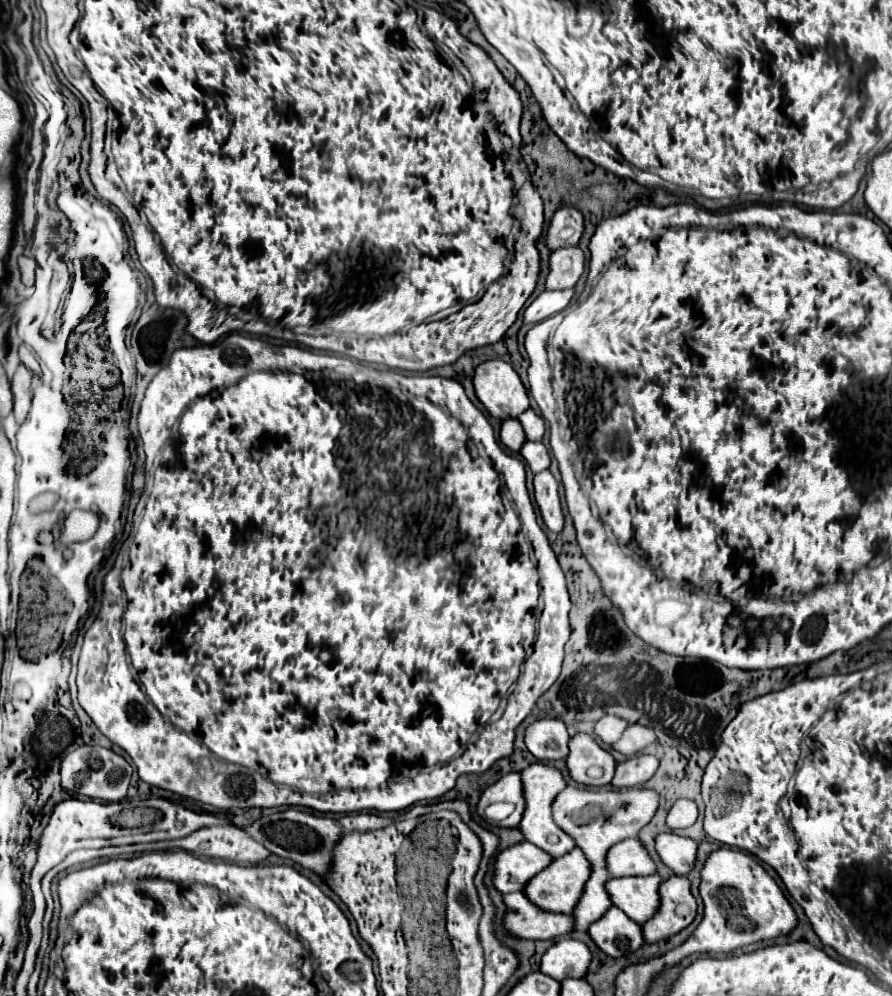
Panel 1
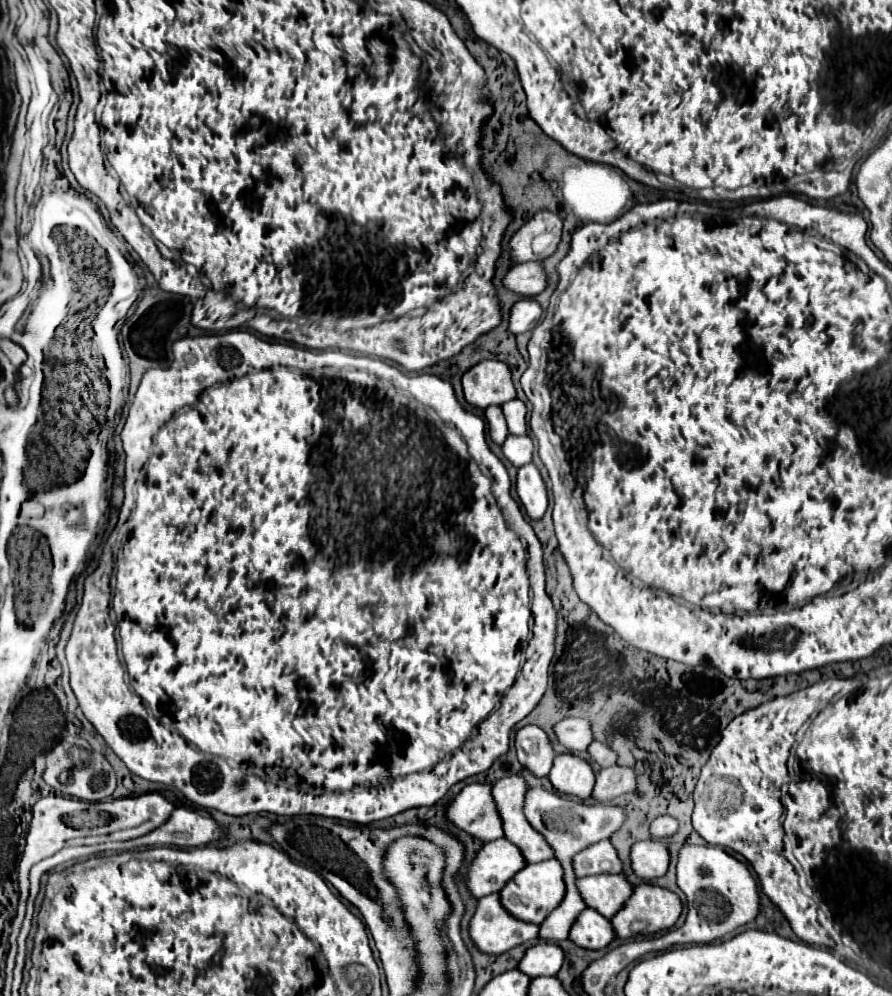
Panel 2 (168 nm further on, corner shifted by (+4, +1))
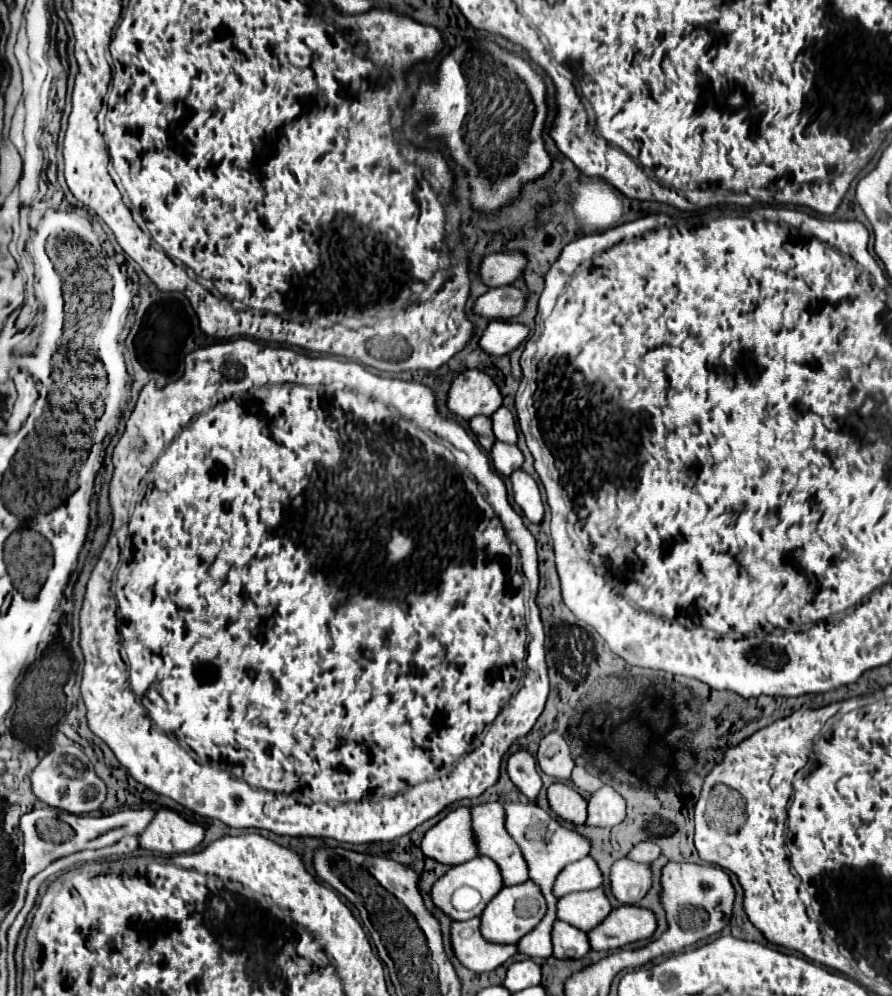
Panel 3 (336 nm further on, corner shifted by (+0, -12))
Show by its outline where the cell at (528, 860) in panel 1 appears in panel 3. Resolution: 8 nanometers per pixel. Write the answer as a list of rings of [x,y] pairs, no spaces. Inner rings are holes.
[[[478,857],[478,859],[470,859],[466,863],[450,867],[432,885],[430,897],[432,897],[434,907],[440,909],[440,911],[444,911],[452,921],[466,921],[466,919],[478,917],[482,913],[482,907],[486,907],[486,903],[500,889],[502,889],[502,877],[498,875],[498,867],[494,867],[494,861],[486,859],[486,857]],[[462,885],[470,885],[470,887],[474,887],[482,895],[480,903],[472,911],[456,911],[450,905],[452,893],[458,887],[462,887]]]

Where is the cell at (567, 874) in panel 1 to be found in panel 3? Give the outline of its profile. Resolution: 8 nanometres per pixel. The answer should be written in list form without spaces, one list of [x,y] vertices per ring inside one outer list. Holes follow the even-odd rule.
[[[530,881],[512,885],[512,887],[502,887],[480,915],[480,935],[488,943],[512,945],[514,939],[520,939],[522,935],[526,935],[526,931],[530,931],[530,927],[534,927],[534,923],[542,919],[542,911],[546,911],[542,893]]]

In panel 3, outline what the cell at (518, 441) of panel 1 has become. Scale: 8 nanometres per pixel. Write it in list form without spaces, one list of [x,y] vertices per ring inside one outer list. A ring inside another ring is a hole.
[[[478,415],[478,417],[470,419],[470,429],[472,429],[472,433],[478,437],[478,443],[480,443],[486,451],[494,445],[496,437],[494,437],[494,431],[492,431],[492,423],[490,423],[490,419],[488,419],[486,415]]]

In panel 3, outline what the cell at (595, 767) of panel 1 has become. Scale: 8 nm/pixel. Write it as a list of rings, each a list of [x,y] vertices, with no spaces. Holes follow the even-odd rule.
[[[566,783],[548,787],[548,805],[562,821],[572,825],[582,825],[586,821],[586,799]]]

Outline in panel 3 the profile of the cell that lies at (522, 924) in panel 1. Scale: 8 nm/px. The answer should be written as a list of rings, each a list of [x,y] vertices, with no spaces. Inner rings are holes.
[[[478,917],[452,923],[450,927],[450,943],[456,959],[474,973],[484,973],[500,967],[506,959],[516,955],[514,945],[498,947],[494,943],[486,943],[478,935]]]

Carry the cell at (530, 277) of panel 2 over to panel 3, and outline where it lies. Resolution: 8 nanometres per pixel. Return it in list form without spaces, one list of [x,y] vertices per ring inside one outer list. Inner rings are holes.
[[[496,287],[496,289],[488,289],[484,295],[480,295],[474,305],[472,311],[480,317],[486,319],[510,319],[516,317],[522,309],[524,309],[524,293],[516,287]]]

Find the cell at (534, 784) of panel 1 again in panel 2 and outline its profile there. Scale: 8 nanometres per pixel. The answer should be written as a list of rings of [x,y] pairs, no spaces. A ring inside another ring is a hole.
[[[522,774],[502,778],[494,784],[494,800],[498,802],[498,812],[502,814],[504,836],[522,850],[528,864],[534,864],[554,858],[554,848],[530,826],[524,816],[526,792],[528,784]]]

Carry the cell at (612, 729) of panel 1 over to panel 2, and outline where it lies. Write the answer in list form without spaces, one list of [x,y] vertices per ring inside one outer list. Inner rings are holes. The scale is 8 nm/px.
[[[566,718],[554,726],[556,740],[570,752],[586,752],[594,740],[592,722],[588,718]]]

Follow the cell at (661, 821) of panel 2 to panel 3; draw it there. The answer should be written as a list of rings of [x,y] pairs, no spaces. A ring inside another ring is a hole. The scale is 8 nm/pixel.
[[[646,839],[634,847],[626,857],[632,859],[634,863],[652,863],[660,855],[660,847],[656,845],[654,839]]]

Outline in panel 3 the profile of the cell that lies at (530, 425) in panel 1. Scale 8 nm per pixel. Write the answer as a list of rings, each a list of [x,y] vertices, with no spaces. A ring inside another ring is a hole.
[[[500,407],[490,419],[492,419],[492,425],[494,425],[494,431],[496,431],[496,439],[498,439],[498,441],[504,441],[504,443],[516,443],[518,431],[516,431],[514,415],[510,413],[510,409]]]

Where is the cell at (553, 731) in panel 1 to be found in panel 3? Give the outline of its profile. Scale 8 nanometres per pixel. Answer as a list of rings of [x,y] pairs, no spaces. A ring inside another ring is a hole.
[[[516,751],[514,755],[510,755],[506,771],[508,771],[510,781],[520,793],[524,793],[530,801],[538,797],[542,781],[536,771],[536,761],[528,751]]]

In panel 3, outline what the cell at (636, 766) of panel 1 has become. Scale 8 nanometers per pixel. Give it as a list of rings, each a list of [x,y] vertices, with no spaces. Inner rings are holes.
[[[600,787],[596,793],[588,797],[588,819],[586,825],[590,827],[614,827],[624,821],[626,803],[620,793],[612,787]]]

